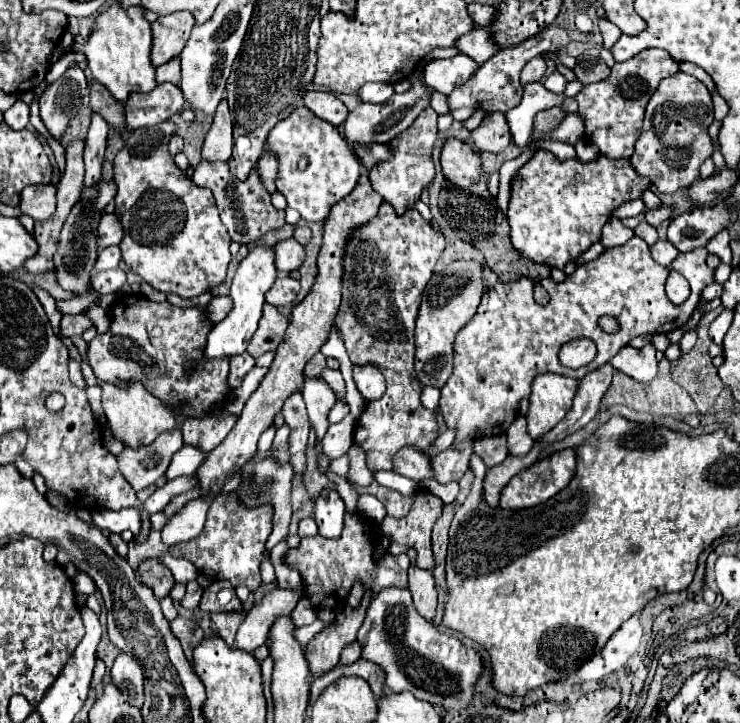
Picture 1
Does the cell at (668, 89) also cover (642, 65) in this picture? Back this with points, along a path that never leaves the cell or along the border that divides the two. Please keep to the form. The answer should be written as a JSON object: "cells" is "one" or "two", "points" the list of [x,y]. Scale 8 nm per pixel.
{"cells":"two","points":[[629,159],[633,155],[635,142],[641,135],[646,107],[651,96],[659,87],[661,80],[680,72]]}

